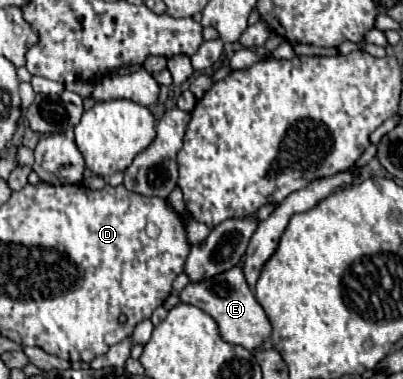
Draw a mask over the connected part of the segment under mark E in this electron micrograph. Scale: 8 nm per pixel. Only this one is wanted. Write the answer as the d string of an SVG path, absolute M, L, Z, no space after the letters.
M238 266L214 276L210 280L202 280L202 284L188 284L180 292L180 300L208 312L218 322L220 336L230 344L244 346L246 350L260 348L262 342L266 338L270 338L270 334L272 334L272 324L270 324L268 316L264 314L262 306L256 302L254 292L250 290L244 272Z

